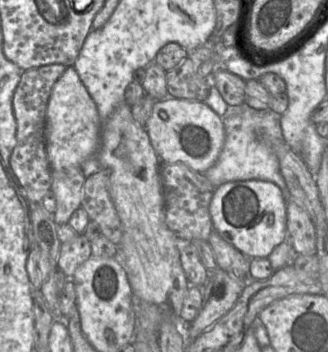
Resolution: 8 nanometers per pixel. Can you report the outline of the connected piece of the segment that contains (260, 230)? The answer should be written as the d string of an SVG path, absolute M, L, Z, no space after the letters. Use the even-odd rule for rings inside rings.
M230 181L214 189L209 213L213 230L242 254L250 259L267 258L276 246L287 240L286 204L281 189L272 182Z

